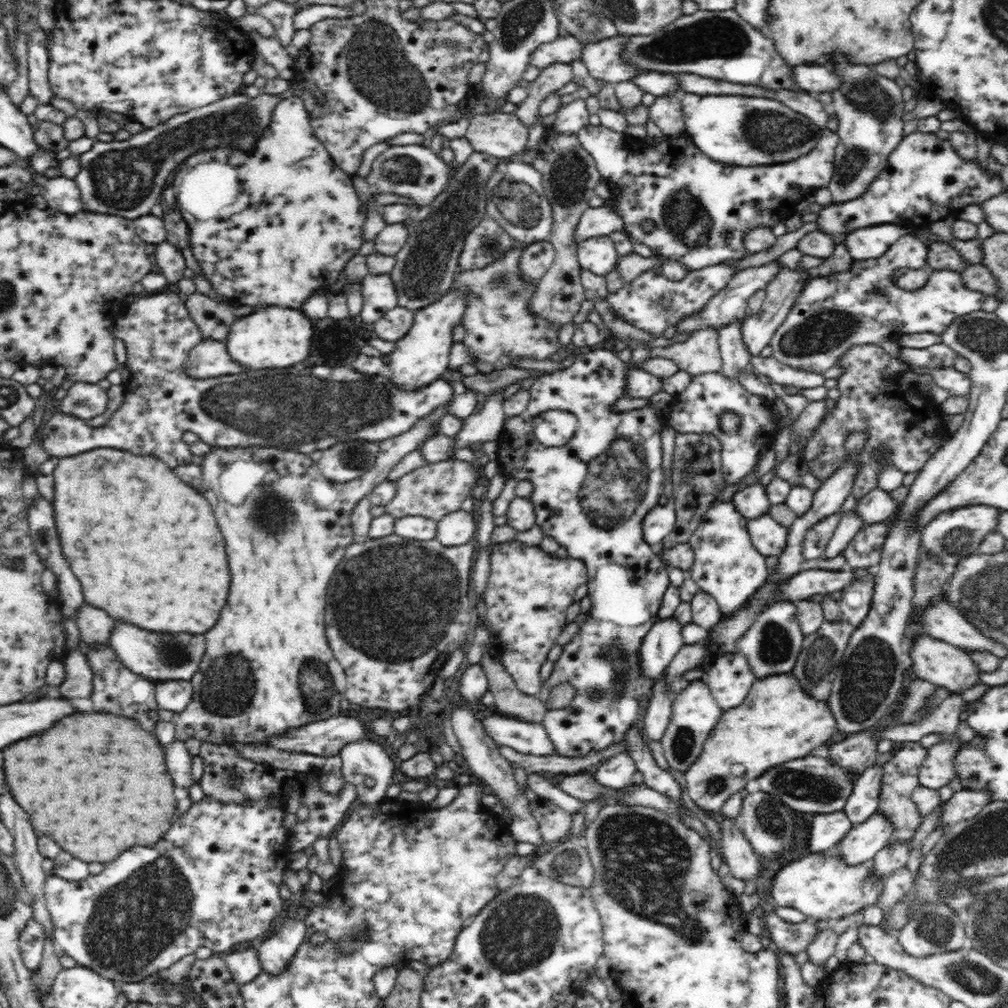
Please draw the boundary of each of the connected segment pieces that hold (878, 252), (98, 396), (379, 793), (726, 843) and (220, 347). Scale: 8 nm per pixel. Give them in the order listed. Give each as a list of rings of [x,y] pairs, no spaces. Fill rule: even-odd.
[[[878,224],[878,226],[866,226],[866,228],[858,228],[854,232],[846,235],[842,245],[845,246],[850,253],[850,256],[855,261],[863,261],[875,259],[882,256],[894,244],[898,238],[909,234],[909,228],[902,226],[894,226],[894,224]]]
[[[72,382],[65,397],[60,401],[62,413],[76,418],[90,420],[100,416],[108,406],[106,391],[89,382]]]
[[[368,739],[358,740],[346,744],[338,755],[342,757],[345,782],[356,787],[358,800],[376,804],[386,798],[396,766],[383,746]]]
[[[725,818],[720,824],[724,858],[731,873],[744,882],[758,880],[760,858],[742,833],[736,818]]]
[[[204,339],[190,351],[186,360],[186,371],[192,377],[212,378],[216,376],[235,375],[246,370],[228,354],[222,341]]]

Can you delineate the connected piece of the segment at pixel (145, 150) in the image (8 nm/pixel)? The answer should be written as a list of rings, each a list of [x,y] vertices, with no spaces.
[[[261,93],[256,98],[248,98],[241,94],[225,97],[213,104],[196,108],[191,112],[177,114],[167,122],[148,128],[144,132],[131,134],[123,142],[102,142],[94,140],[94,146],[87,152],[78,156],[82,170],[75,177],[76,184],[81,192],[81,200],[92,213],[121,216],[128,220],[136,220],[140,216],[151,214],[151,209],[159,204],[162,189],[168,176],[174,174],[177,168],[188,156],[210,150],[210,148],[234,148],[235,150],[252,150],[261,134],[269,128],[270,116],[281,102],[278,96]]]

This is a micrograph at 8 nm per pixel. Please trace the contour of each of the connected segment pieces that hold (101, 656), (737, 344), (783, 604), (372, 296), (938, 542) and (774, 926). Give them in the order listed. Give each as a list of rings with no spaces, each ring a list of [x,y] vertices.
[[[92,644],[87,646],[86,656],[94,673],[93,692],[91,694],[94,708],[100,712],[116,712],[118,716],[128,716],[139,721],[144,729],[154,733],[160,720],[158,703],[155,697],[155,683],[145,677],[136,675],[124,667],[120,657],[110,648],[110,645]]]
[[[742,321],[733,322],[718,329],[718,343],[722,359],[720,373],[724,377],[736,379],[751,367],[750,356],[744,340],[742,339]]]
[[[790,600],[774,601],[756,616],[748,631],[735,640],[733,652],[741,654],[748,661],[756,680],[762,680],[777,673],[792,672],[802,650],[804,636],[797,620],[795,603]]]
[[[369,273],[360,285],[363,305],[358,316],[365,326],[372,326],[388,310],[398,306],[395,284],[389,273]]]
[[[970,504],[937,513],[920,532],[920,548],[930,559],[939,560],[941,564],[945,564],[945,567],[949,566],[952,570],[965,557],[979,550],[986,534],[998,531],[998,516],[1000,509],[986,504]]]
[[[761,908],[756,909],[755,914],[768,926],[773,945],[778,948],[779,953],[787,952],[795,957],[807,950],[807,946],[810,946],[810,942],[818,934],[818,927],[811,920],[792,924],[782,920],[775,911],[765,913]]]

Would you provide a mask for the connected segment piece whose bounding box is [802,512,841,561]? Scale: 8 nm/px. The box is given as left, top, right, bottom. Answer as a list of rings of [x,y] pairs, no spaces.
[[[841,512],[831,514],[808,529],[804,537],[804,542],[802,542],[802,555],[804,555],[804,561],[822,558],[828,542],[831,540],[838,526],[840,517]]]

